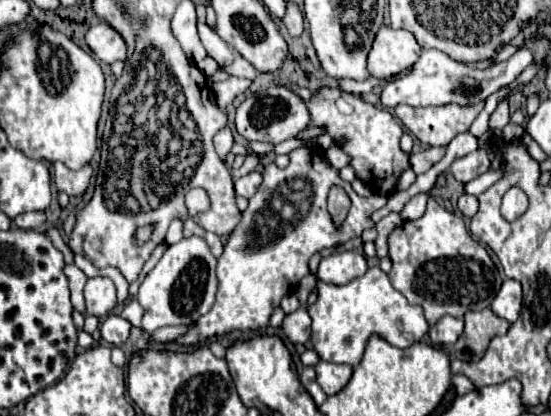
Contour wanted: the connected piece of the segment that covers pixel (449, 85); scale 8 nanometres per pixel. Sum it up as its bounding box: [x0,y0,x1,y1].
[381,49,533,109]

